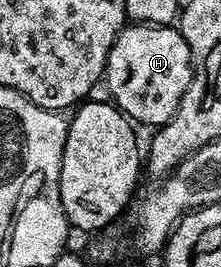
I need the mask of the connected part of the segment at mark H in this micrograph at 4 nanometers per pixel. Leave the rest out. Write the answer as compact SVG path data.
M129 23L121 28L116 36L114 46L110 46L110 54L106 58L103 83L108 83L111 103L115 104L129 120L140 124L156 124L163 126L174 118L186 90L194 75L192 51L186 38L176 26L157 26L154 24Z

